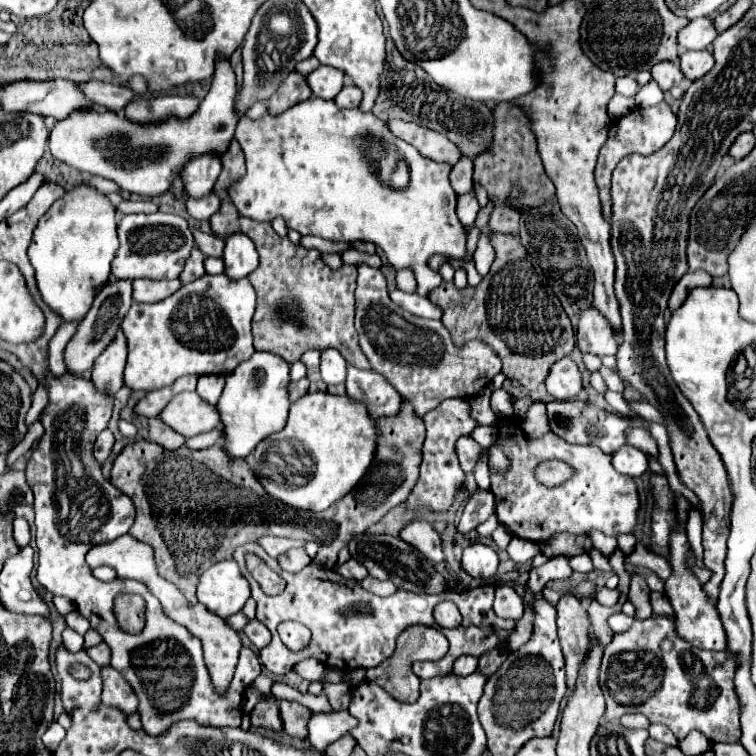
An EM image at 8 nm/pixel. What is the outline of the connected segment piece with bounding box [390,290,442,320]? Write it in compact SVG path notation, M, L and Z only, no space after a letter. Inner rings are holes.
M394 290L390 294L392 302L396 302L400 308L408 310L410 314L414 316L420 316L420 318L432 318L432 320L440 320L442 312L440 308L436 308L436 304L432 304L428 298L420 298L416 294L406 294L402 290Z

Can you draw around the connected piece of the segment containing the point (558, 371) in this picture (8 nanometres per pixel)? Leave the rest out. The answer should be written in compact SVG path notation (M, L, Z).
M564 356L556 364L552 364L552 368L546 376L546 390L556 400L570 400L582 390L580 370L570 360L570 356Z

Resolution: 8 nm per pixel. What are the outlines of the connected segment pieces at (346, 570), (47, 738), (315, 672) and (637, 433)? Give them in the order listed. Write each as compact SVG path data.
M350 558L346 564L342 564L342 566L338 566L336 568L344 578L352 578L352 580L362 580L362 578L366 578L368 576L368 570L366 570L366 566L362 564L362 562L358 562L358 560L354 560L354 558Z
M54 720L52 724L50 724L50 728L44 732L44 736L42 736L42 740L44 740L44 744L48 746L48 748L52 748L52 750L56 750L56 744L60 744L60 740L66 736L66 730Z
M313 657L297 663L294 666L294 671L309 681L319 681L323 685L325 684L322 682L325 666Z
M633 427L627 430L626 440L628 444L642 450L645 454L659 456L659 450L656 441L652 438L649 431L642 427Z

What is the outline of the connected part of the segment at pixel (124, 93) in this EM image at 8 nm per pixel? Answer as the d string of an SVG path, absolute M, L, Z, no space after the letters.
M88 80L88 82L80 82L76 86L90 102L94 102L102 108L108 108L108 110L116 110L116 112L124 110L124 106L136 96L128 88L122 88L122 86L110 84L110 82L100 82L100 80Z

